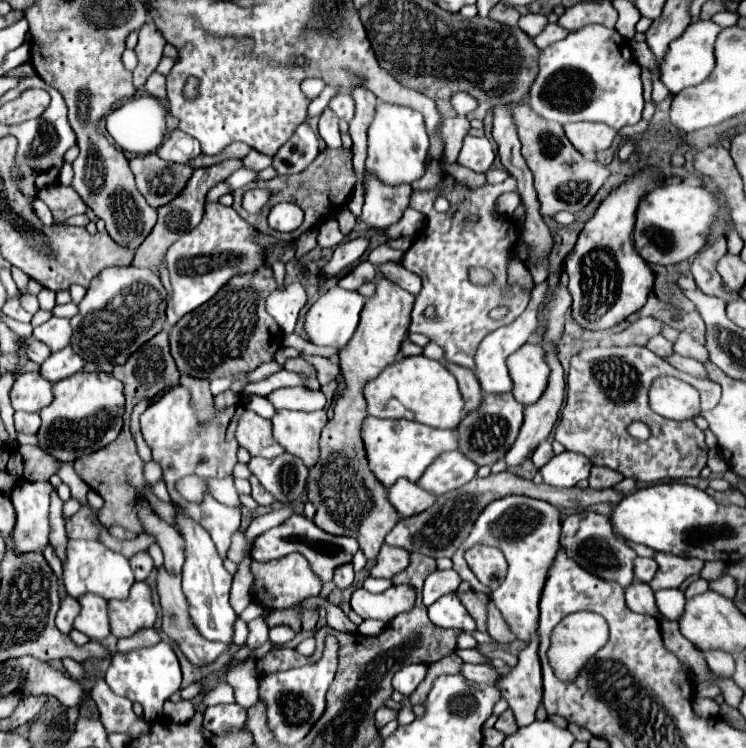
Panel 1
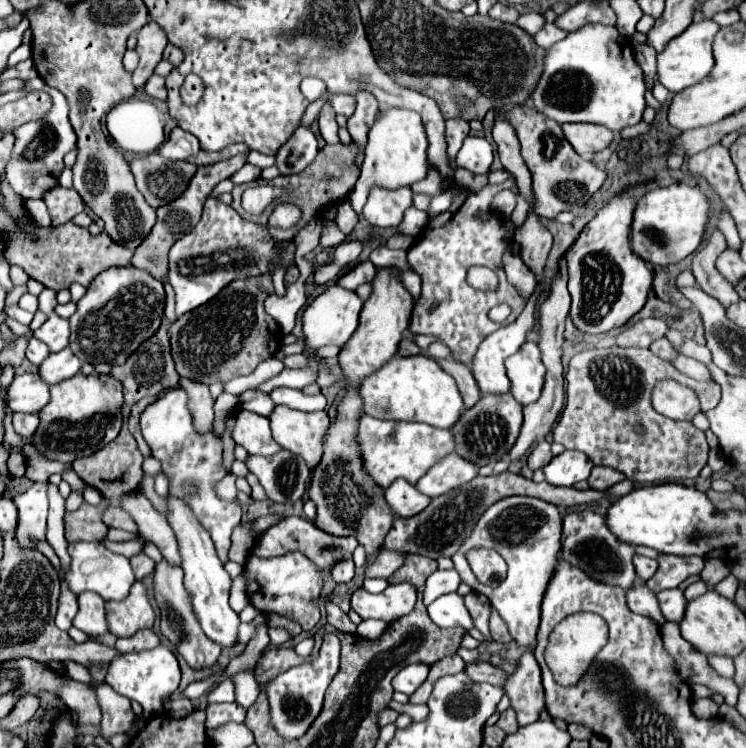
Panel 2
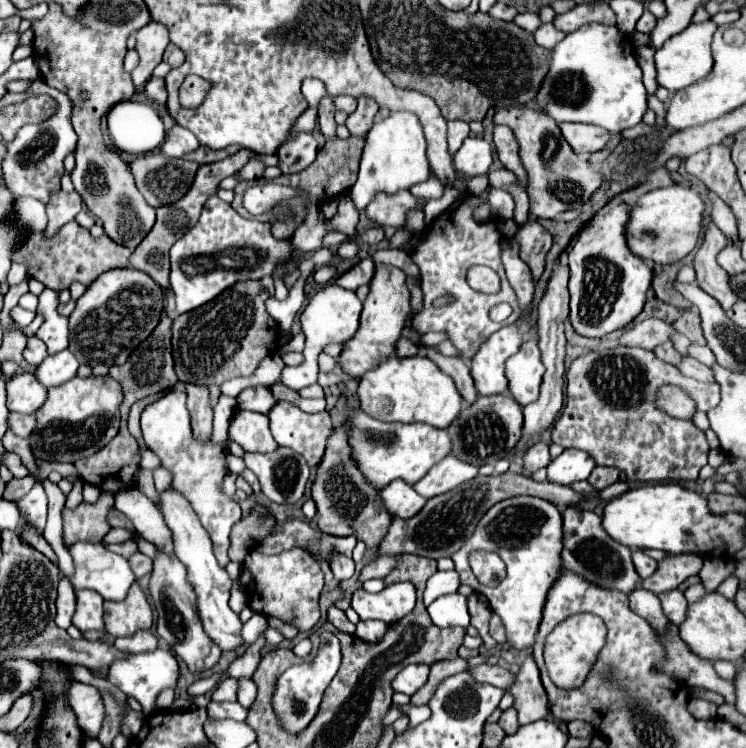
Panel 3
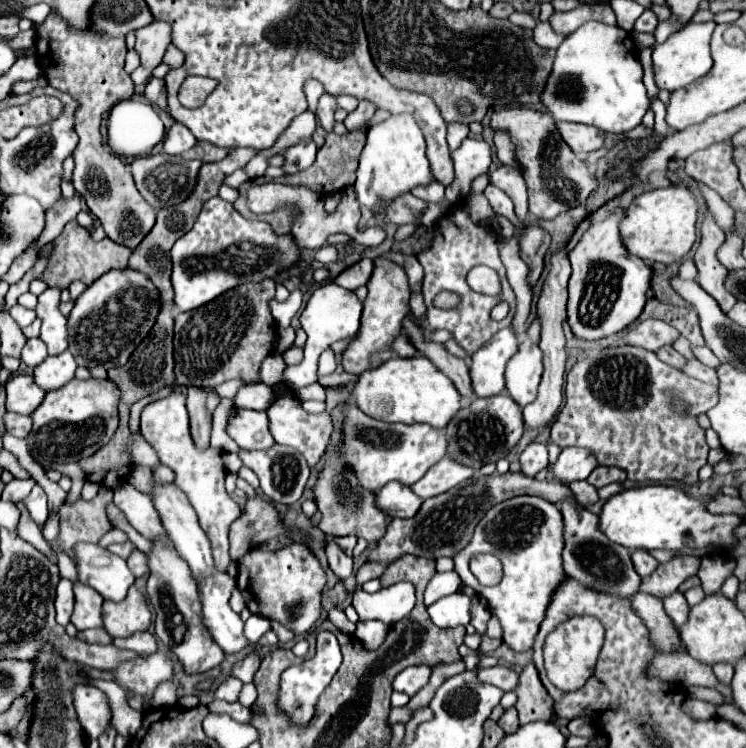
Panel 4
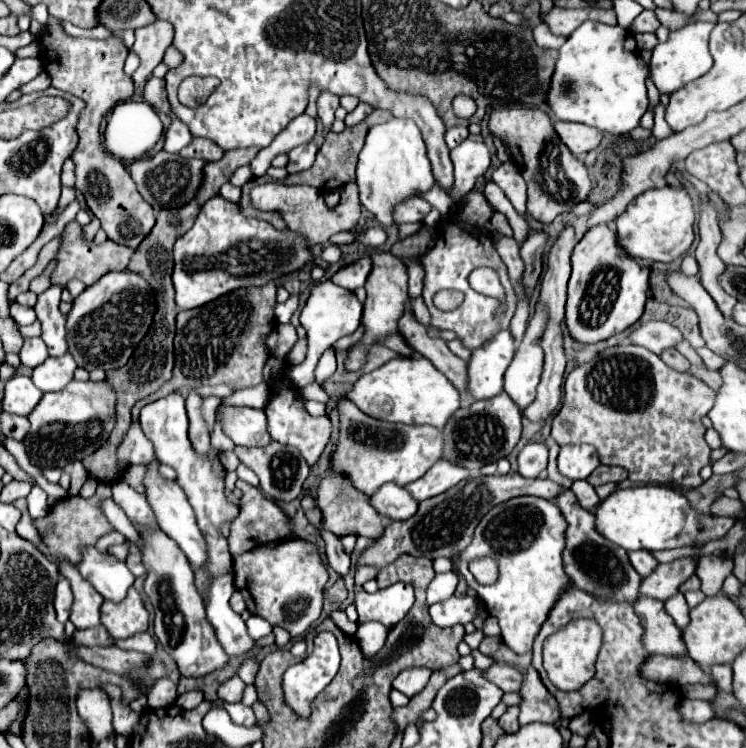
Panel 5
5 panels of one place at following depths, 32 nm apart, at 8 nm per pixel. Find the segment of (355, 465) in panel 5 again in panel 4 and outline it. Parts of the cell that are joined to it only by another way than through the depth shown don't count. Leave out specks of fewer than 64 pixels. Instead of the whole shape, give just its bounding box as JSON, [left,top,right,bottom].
[344,404,448,492]

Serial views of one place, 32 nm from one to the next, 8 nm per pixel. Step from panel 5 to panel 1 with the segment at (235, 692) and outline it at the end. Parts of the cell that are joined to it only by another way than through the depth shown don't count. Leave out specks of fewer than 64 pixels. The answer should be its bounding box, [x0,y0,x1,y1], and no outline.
[202,684,234,706]

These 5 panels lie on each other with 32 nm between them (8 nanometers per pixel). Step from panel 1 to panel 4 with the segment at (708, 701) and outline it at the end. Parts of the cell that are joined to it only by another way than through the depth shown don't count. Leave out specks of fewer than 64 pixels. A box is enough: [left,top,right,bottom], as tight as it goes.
[684,698,716,720]

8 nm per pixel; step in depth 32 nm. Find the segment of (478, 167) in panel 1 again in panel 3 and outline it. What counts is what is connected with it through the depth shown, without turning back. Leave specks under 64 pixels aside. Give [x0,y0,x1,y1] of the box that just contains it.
[454,136,492,176]

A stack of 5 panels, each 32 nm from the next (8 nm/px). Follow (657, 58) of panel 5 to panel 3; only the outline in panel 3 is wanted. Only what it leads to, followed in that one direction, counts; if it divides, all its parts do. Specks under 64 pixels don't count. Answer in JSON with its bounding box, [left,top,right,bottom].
[656,20,716,92]

